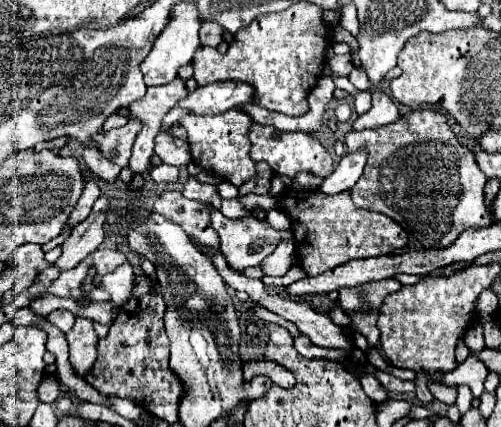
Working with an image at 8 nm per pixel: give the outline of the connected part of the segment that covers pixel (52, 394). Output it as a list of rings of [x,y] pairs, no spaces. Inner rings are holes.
[[[46,374],[36,392],[38,392],[38,400],[40,402],[50,402],[50,404],[56,402],[60,398],[60,394],[62,394],[56,374]]]

